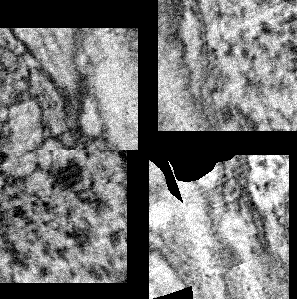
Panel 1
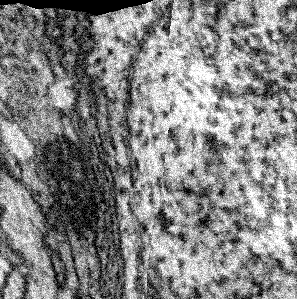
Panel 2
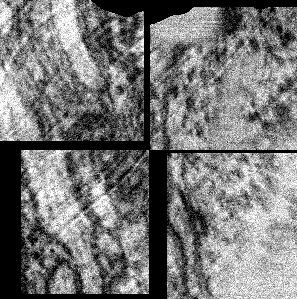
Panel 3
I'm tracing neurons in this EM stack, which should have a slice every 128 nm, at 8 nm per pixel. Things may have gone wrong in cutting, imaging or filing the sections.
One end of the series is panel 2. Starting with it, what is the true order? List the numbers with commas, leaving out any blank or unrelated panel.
2, 3, 1

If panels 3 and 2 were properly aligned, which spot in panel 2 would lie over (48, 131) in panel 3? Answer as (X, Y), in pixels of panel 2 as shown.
(23, 142)

